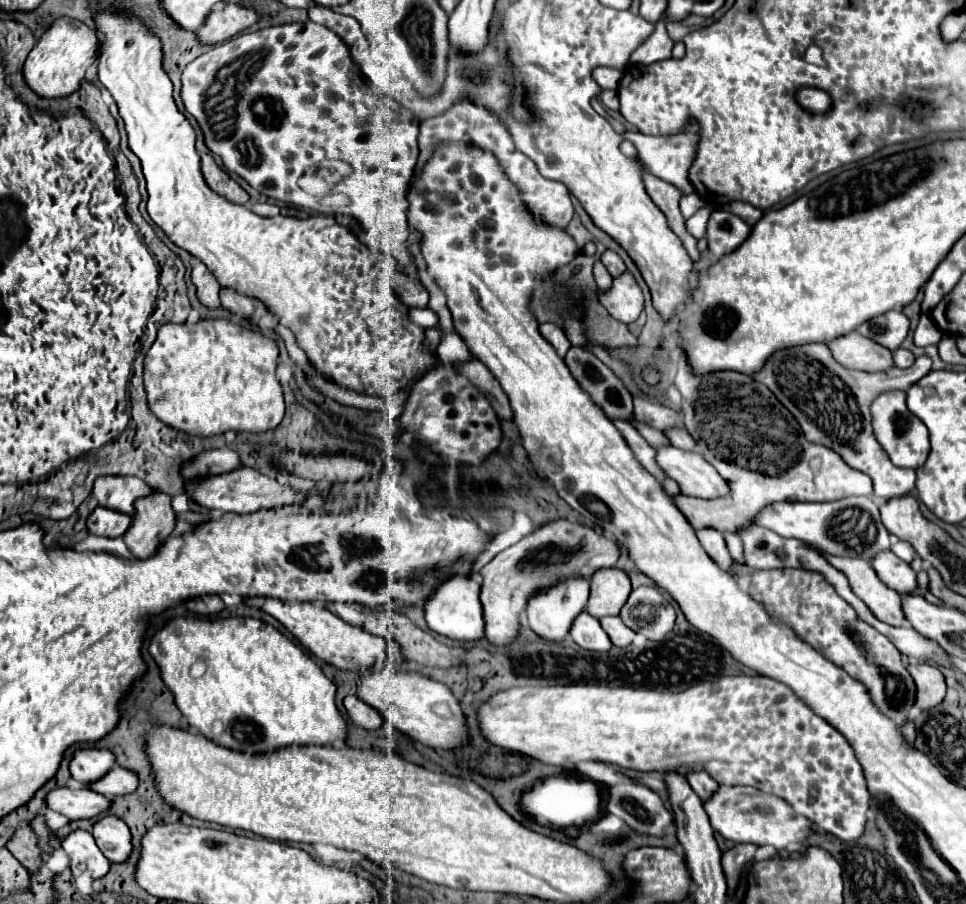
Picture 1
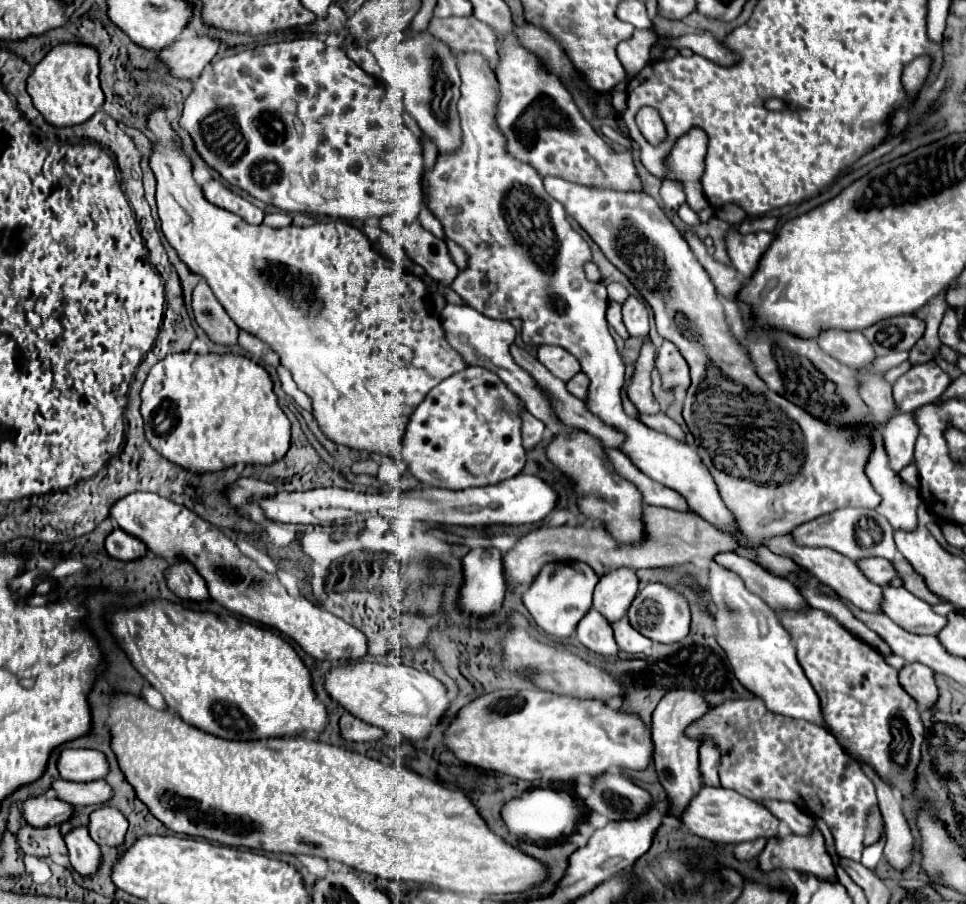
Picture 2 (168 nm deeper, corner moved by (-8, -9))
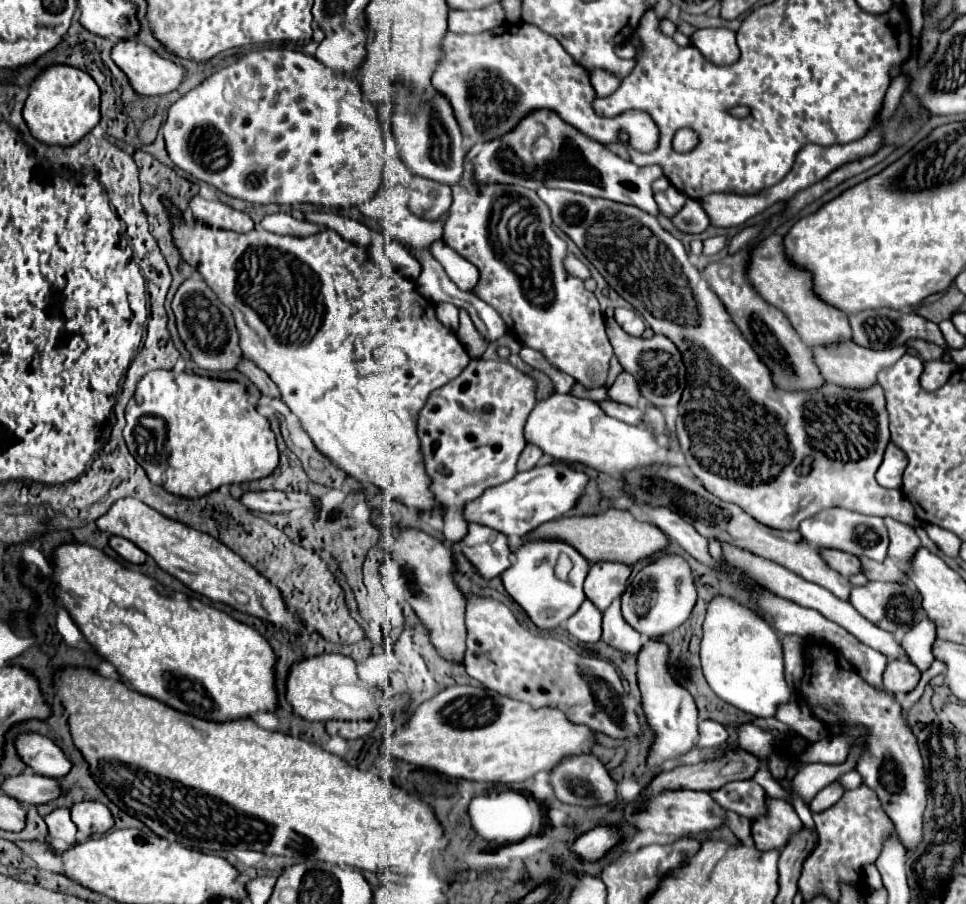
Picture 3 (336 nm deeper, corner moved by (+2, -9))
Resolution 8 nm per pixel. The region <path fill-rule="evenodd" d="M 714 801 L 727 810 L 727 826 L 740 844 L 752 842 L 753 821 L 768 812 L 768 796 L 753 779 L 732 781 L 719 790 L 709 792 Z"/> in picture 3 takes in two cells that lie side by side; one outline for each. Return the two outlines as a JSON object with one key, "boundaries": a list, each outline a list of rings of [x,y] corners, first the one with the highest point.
{"boundaries":[[[[753,779],[732,781],[719,790],[709,792],[714,801],[725,810],[745,816],[750,821],[766,815],[768,796],[760,784]]],[[[727,811],[728,824],[727,826],[733,832],[736,839],[740,844],[748,844],[752,842],[751,839],[751,826],[753,821],[745,818],[745,816],[739,816],[734,812]]]]}

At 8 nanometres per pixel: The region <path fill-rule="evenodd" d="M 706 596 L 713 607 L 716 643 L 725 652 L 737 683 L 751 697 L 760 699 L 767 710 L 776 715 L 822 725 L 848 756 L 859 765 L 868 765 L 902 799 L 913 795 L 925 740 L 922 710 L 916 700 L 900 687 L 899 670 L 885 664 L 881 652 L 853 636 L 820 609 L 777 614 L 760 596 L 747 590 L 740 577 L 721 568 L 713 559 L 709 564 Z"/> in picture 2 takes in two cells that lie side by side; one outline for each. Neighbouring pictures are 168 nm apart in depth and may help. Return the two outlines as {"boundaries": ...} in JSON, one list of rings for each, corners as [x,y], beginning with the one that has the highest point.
{"boundaries":[[[[714,560],[709,564],[709,587],[706,596],[713,607],[716,643],[725,652],[737,683],[764,703],[770,712],[779,716],[802,719],[825,727],[821,719],[820,699],[809,684],[797,660],[792,637],[784,628],[779,614],[760,596],[744,587],[744,582],[733,572],[721,568]]],[[[820,609],[781,613],[779,618],[792,637],[797,660],[804,670],[804,675],[807,676],[809,684],[812,684],[817,699],[820,699],[821,719],[826,731],[836,738],[848,756],[859,765],[868,765],[902,799],[911,797],[915,790],[925,727],[922,710],[917,706],[916,700],[900,687],[899,670],[885,664],[881,652],[853,636],[847,628],[836,623],[836,620]]]]}

